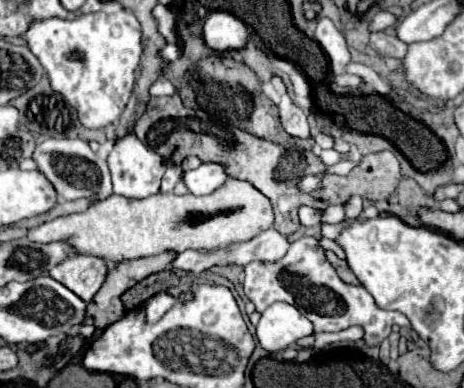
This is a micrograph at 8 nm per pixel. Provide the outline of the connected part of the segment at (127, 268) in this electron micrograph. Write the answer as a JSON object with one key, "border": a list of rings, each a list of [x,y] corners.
{"border":[[[165,252],[165,254],[119,262],[113,270],[107,272],[107,278],[105,278],[101,290],[91,300],[93,304],[87,304],[83,324],[93,324],[103,330],[111,322],[117,322],[125,314],[123,310],[119,310],[121,294],[125,290],[133,288],[143,278],[157,274],[161,270],[167,270],[171,266],[173,258],[177,258],[177,252]]]}

